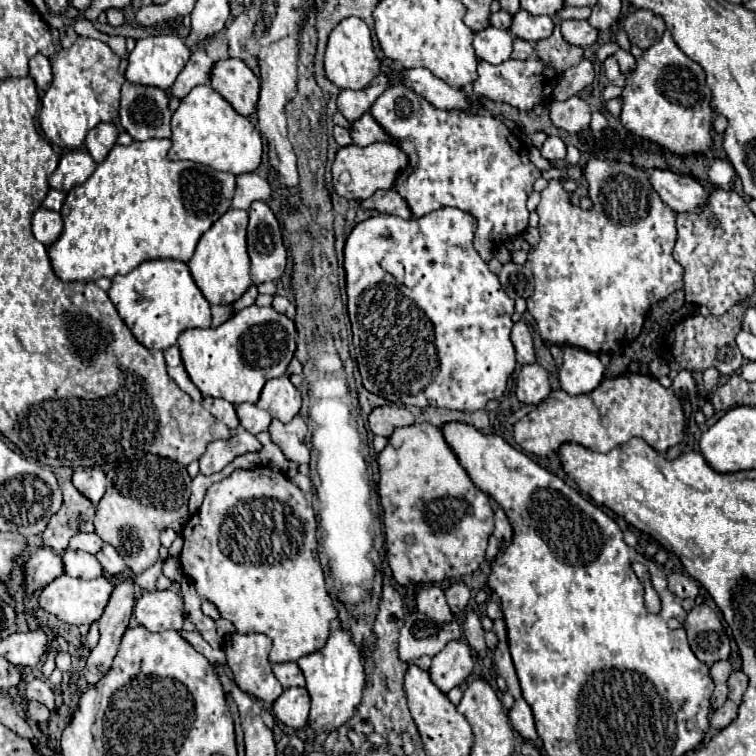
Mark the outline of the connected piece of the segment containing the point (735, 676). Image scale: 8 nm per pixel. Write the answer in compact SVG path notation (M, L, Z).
M733 671L727 679L727 685L729 685L729 699L741 703L741 697L749 685L749 677L743 671Z

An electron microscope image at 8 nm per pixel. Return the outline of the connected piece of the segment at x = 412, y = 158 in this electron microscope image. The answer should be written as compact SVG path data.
M381 63L381 73L387 73L389 87L373 103L371 115L375 121L397 139L399 147L409 157L409 167L397 177L395 189L409 203L413 215L425 217L443 207L457 207L477 221L475 251L491 261L493 247L505 243L511 235L521 235L527 229L529 211L525 207L533 183L541 177L539 169L529 161L527 149L503 125L501 119L489 113L441 111L405 85L401 71Z

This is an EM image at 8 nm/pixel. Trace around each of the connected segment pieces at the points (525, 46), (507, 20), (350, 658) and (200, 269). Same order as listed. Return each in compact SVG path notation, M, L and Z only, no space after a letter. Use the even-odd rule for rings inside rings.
M515 37L513 41L513 59L529 59L535 55L535 43L531 41L523 41L519 37Z
M497 11L497 13L491 15L491 25L497 27L497 29L505 29L505 31L509 31L509 27L511 27L511 19L513 19L513 17L511 17L507 11Z
M339 627L335 629L325 647L305 655L297 661L301 667L305 679L307 679L307 691L311 695L311 715L309 715L309 725L315 731L323 731L327 725L331 727L341 727L357 709L361 703L363 687L365 687L365 667L363 667L363 657L361 649L355 645L351 631Z
M229 209L221 215L209 231L205 231L197 243L197 249L191 257L189 271L211 305L231 305L239 299L251 285L249 277L249 255L247 255L247 217L243 209Z

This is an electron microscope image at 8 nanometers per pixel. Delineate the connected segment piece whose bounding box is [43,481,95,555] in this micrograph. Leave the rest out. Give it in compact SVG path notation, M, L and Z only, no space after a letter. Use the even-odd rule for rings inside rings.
M71 481L61 485L63 491L63 505L57 515L51 517L47 529L43 531L43 541L55 553L65 553L69 539L75 533L93 533L95 527L95 505L83 497Z

